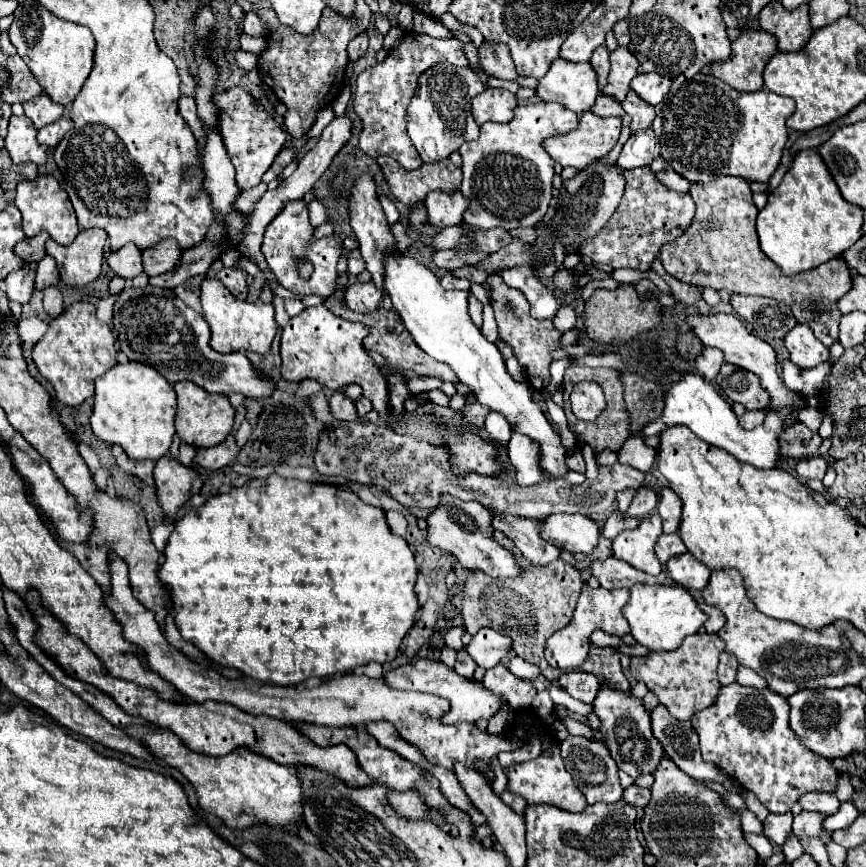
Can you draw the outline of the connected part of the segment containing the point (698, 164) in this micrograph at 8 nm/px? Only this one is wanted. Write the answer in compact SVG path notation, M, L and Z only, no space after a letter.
M696 73L692 79L678 75L672 81L672 87L664 101L656 105L656 119L652 123L652 129L660 137L662 157L670 163L670 167L676 173L680 173L688 181L706 183L712 181L716 175L736 175L746 181L768 183L780 163L782 149L788 139L786 119L794 113L794 109L796 103L792 97L776 95L768 89L760 89L756 93L740 93L724 81L716 79L714 75Z

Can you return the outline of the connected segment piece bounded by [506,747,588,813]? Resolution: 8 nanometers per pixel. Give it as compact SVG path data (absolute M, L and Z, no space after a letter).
M558 747L542 751L536 759L528 761L528 763L520 763L520 765L512 765L506 771L508 777L508 789L516 795L522 795L530 805L538 805L538 803L546 803L546 805L554 805L560 807L564 811L584 811L584 807L588 805L584 799L584 793L576 787L572 775L564 769L564 761L560 757Z

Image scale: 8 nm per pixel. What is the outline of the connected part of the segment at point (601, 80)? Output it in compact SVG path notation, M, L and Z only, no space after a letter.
M600 45L594 53L592 53L592 59L590 59L590 63L592 63L592 67L594 67L594 71L598 73L598 89L600 89L600 93L604 95L604 87L606 87L606 77L608 77L608 71L610 71L610 61L608 61L608 49L604 47L604 45Z

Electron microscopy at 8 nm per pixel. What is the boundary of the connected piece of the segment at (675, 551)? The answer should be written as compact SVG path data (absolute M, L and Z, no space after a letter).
M672 533L672 535L660 535L658 543L656 543L656 555L660 559L660 563L664 565L672 555L680 555L680 553L686 553L688 549L684 547L682 539L678 533Z

